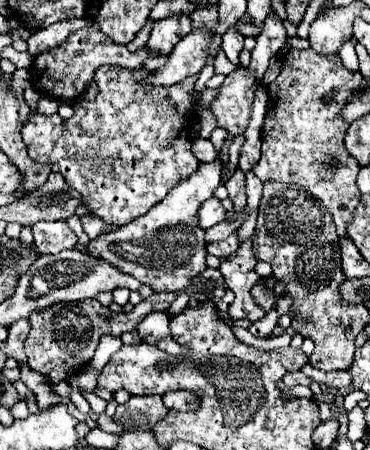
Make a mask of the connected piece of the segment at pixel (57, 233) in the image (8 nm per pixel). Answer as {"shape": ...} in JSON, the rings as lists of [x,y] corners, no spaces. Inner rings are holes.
{"shape":[[[52,221],[52,223],[38,223],[32,227],[34,239],[36,239],[36,249],[40,253],[60,253],[62,249],[72,249],[78,239],[76,235],[68,229],[66,221]]]}

